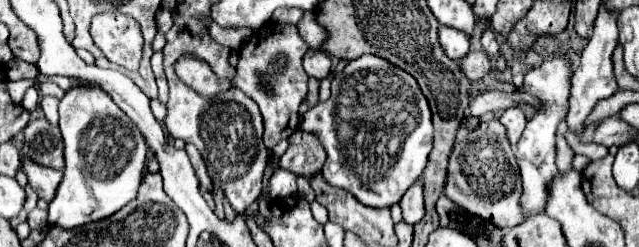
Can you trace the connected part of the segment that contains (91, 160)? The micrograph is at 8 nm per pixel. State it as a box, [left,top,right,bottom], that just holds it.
[48,85,148,229]

